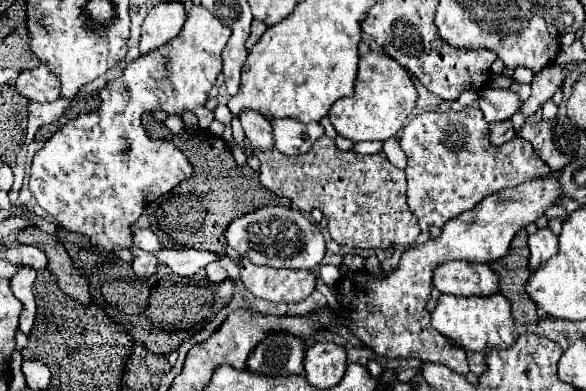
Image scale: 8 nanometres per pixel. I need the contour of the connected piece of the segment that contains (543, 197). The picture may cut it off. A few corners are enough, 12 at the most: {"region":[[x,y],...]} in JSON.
{"region":[[559,173],[485,197],[383,279],[339,283],[353,333],[377,355],[469,373],[431,329],[439,263],[501,259],[557,199]]}

